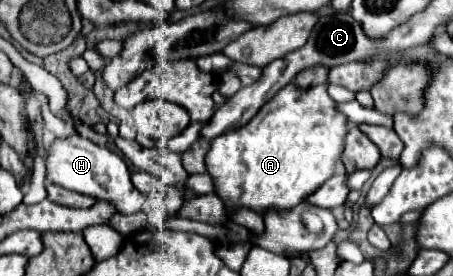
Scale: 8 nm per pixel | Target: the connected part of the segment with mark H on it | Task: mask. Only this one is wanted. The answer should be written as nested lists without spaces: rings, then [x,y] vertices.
[[[73,134],[65,140],[55,140],[49,148],[47,156],[47,172],[53,184],[59,184],[67,190],[89,194],[97,200],[105,200],[117,208],[121,214],[135,214],[139,210],[145,210],[145,196],[131,184],[131,174],[121,156],[115,152],[93,144],[91,140]]]

